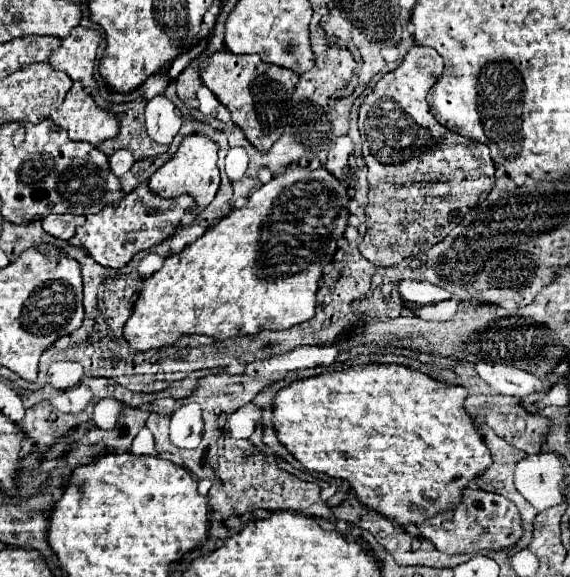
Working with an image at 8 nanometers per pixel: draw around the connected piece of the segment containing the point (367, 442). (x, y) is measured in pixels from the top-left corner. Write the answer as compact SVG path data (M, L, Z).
M369 363L369 365L357 365L345 371L327 371L315 377L307 377L307 379L299 379L289 383L287 387L279 389L277 395L273 397L273 429L277 431L279 441L285 445L285 449L309 471L321 471L327 473L331 477L337 479L345 479L351 489L355 491L357 499L361 503L365 503L365 507L397 519L399 525L409 525L409 523L421 523L425 517L439 513L441 509L449 507L449 505L457 505L461 499L461 489L465 489L469 485L469 481L473 481L477 475L481 475L489 465L491 465L491 453L487 449L487 445L483 443L477 427L473 425L471 417L467 415L467 411L463 409L463 401L467 397L467 389L461 385L449 385L445 381L437 381L417 369L405 367L405 365L387 365L387 363Z

